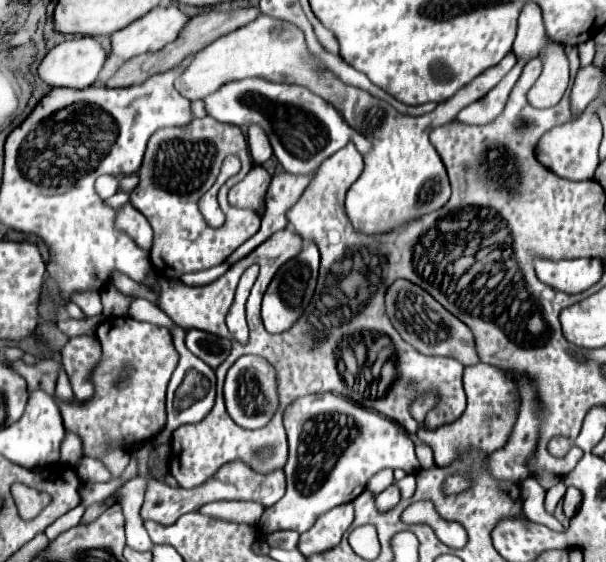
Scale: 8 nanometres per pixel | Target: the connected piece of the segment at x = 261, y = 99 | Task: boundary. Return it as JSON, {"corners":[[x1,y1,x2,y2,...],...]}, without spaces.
{"corners":[[259,77,229,81,221,85,217,93,205,97,203,103,207,115,221,123,231,123,237,127,247,127,253,123,261,125,269,135,275,157,279,159,281,167,291,175,307,175,315,171,327,157,345,147,349,141,353,141,363,155,371,151,369,141,355,129,351,129,341,113,333,105,329,105,329,101,299,85,269,83]]}

